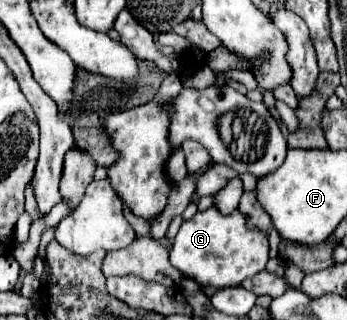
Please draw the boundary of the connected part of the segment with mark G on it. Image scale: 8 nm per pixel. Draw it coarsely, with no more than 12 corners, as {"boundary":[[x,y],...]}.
{"boundary":[[240,210],[182,222],[170,264],[228,288],[264,270],[270,244]]}

